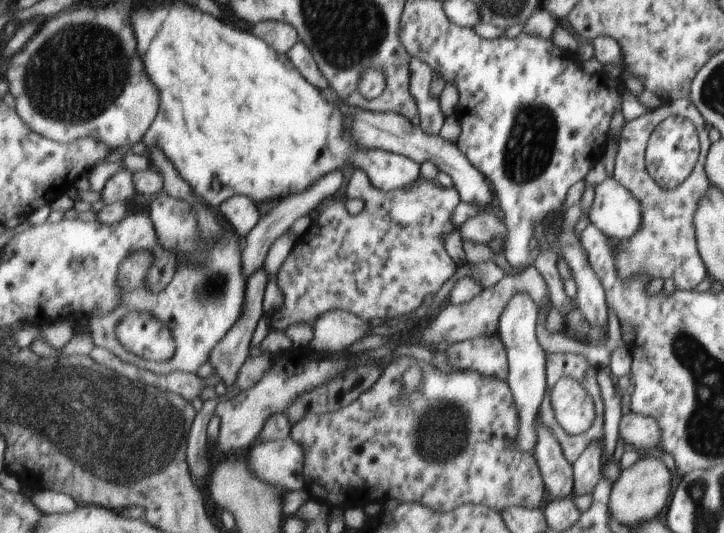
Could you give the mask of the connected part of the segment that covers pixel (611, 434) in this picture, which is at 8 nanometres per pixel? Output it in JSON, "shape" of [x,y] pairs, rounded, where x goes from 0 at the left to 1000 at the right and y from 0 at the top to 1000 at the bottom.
{"shape":[[[833,694],[827,704],[827,724],[830,745],[837,758],[838,779],[834,780],[837,792],[837,824],[833,827],[833,856],[840,857],[833,863],[833,874],[847,859],[855,824],[855,790],[859,779],[858,747],[860,735],[854,728],[851,711],[845,704],[837,702]]]}

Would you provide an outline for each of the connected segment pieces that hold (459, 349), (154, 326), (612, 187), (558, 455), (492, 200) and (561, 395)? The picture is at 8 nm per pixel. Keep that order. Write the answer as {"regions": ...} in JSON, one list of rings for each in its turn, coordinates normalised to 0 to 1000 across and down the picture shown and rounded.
{"regions":[[[[685,625],[628,640],[616,659],[617,692],[655,694],[691,715],[703,709],[700,649]]],[[[213,585],[175,589],[163,612],[163,634],[180,660],[215,679],[238,675],[246,657],[235,612]]],[[[848,332],[822,351],[820,381],[814,396],[816,418],[845,448],[873,448],[888,424],[884,379]]],[[[744,769],[739,784],[743,829],[736,856],[743,861],[757,929],[760,938],[787,932],[794,914],[793,874],[778,856],[776,839],[771,835],[764,807],[750,797],[743,780]]],[[[459,165],[442,169],[442,173],[453,189],[461,189],[468,199],[474,218],[486,221],[488,231],[483,244],[486,255],[492,259],[492,270],[496,272],[496,278],[543,285],[564,295],[566,300],[573,300],[581,310],[586,304],[599,304],[608,323],[615,323],[624,332],[627,351],[635,360],[637,377],[655,383],[663,394],[684,390],[685,371],[678,345],[669,328],[652,311],[630,270],[613,263],[606,251],[588,251],[580,236],[572,235],[566,223],[541,208],[536,212],[511,210],[511,206],[492,206],[486,199],[478,199],[470,191],[467,176]]],[[[776,705],[761,739],[761,758],[772,795],[790,816],[807,812],[822,788],[819,749],[790,707]]]]}

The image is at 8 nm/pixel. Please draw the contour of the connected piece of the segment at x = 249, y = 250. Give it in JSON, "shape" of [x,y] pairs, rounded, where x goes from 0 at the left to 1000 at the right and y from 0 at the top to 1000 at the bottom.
{"shape":[[[471,319],[457,321],[456,326],[448,330],[446,336],[442,336],[434,351],[425,353],[423,360],[414,360],[414,364],[409,368],[398,368],[396,373],[388,375],[381,381],[380,386],[376,386],[376,390],[359,409],[356,420],[348,428],[343,443],[337,448],[334,493],[337,518],[341,518],[344,523],[347,514],[359,507],[376,458],[378,458],[390,439],[398,435],[398,428],[402,428],[409,413],[414,409],[425,409],[431,400],[431,394],[442,386],[442,379],[452,375],[453,368],[463,368],[464,360],[471,353],[475,336]]]}

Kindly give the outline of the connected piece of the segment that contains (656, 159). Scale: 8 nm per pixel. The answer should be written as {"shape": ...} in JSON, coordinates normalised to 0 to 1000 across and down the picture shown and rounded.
{"shape":[[[927,216],[910,225],[898,255],[891,283],[892,319],[909,349],[917,356],[931,356],[960,321],[968,291],[970,274],[960,235],[939,216]]]}

